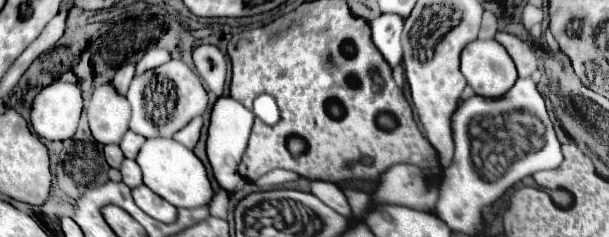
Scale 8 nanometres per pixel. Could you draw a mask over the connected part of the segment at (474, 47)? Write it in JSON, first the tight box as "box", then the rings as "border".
{"box":[461,40,517,96],"border":[[[473,40],[461,52],[461,72],[475,94],[503,96],[517,80],[513,60],[497,40]]]}

